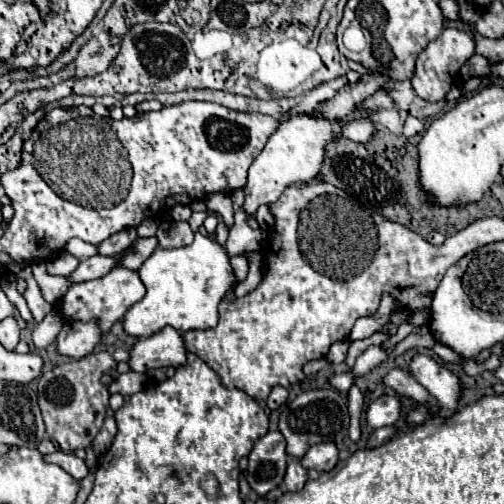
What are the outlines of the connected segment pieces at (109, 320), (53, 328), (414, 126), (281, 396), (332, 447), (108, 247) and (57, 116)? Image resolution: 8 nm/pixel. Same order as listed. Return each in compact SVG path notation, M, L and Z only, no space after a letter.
M112 268L106 276L102 276L98 280L90 280L84 284L72 284L56 308L60 310L60 314L66 320L76 320L76 322L94 320L94 322L98 322L102 332L108 332L112 328L112 324L118 322L126 314L126 308L130 308L130 304L142 300L144 294L146 294L146 288L138 280L138 274L134 270Z
M58 312L48 314L40 324L36 324L36 328L32 330L32 342L36 348L46 348L54 342L54 338L58 336L62 328L62 316L58 316Z
M408 116L406 122L404 122L404 130L402 130L402 134L404 134L404 136L416 136L416 134L422 132L422 130L424 130L424 122L422 122L420 118Z
M274 386L272 392L270 392L270 396L268 396L268 400L266 400L266 404L268 404L270 410L276 410L276 408L280 408L286 400L288 400L288 390L286 390L284 386Z
M322 442L312 446L300 460L304 468L316 468L318 472L328 472L338 462L338 448L334 442Z
M126 228L122 232L116 232L108 240L104 240L102 244L98 244L98 248L100 248L100 254L104 254L104 256L116 256L116 254L124 252L136 240L138 240L136 228Z
M54 108L47 112L42 120L40 120L42 128L45 128L44 120L51 123L52 126L66 122L66 108Z

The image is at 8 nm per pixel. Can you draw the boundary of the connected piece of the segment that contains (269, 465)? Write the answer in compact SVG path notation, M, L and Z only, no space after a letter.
M268 432L248 456L248 484L258 496L274 490L286 472L286 442L280 432Z

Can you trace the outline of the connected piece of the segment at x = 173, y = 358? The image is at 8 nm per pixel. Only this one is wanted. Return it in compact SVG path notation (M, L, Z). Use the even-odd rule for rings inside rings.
M166 326L160 332L138 338L138 342L130 348L128 366L134 372L146 372L162 366L182 366L186 364L186 348L182 344L180 332Z

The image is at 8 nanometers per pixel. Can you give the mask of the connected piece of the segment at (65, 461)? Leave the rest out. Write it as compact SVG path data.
M56 452L52 454L52 462L62 466L70 476L74 476L76 480L82 480L88 474L88 468L84 464L84 460L80 460L76 454L66 454L66 452Z

